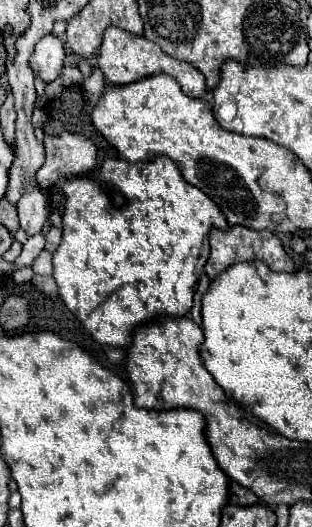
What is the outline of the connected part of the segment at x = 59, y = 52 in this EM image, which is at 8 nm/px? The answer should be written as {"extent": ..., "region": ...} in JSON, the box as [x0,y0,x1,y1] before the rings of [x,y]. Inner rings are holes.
{"extent":[31,34,65,82],"region":[[[45,34],[39,44],[35,46],[33,58],[31,58],[31,68],[37,72],[45,82],[53,82],[65,60],[65,42],[53,34]]]}

